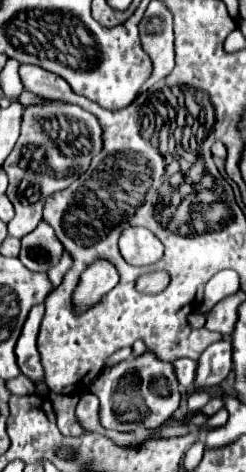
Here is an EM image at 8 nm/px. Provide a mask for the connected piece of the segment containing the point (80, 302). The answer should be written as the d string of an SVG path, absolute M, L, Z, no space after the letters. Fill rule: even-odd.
M98 258L92 266L86 268L86 272L80 278L80 284L74 292L74 306L76 312L86 310L94 302L100 300L102 294L110 292L120 280L120 274L112 262L106 262L104 258Z

